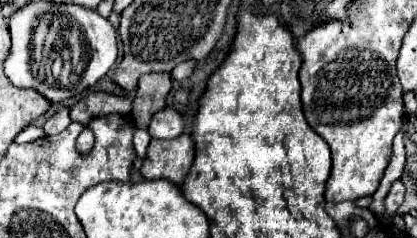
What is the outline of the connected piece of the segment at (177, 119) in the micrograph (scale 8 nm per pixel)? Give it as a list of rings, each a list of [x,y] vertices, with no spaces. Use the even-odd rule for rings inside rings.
[[[164,108],[152,116],[152,122],[148,126],[148,134],[152,138],[178,138],[184,132],[184,116],[174,108]]]

